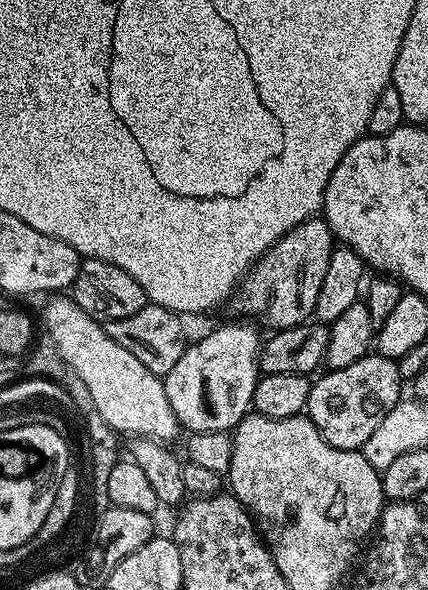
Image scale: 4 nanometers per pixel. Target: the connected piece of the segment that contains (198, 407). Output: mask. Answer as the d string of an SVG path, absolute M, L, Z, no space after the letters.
M216 328L212 330L216 337L205 332L201 336L201 341L196 341L193 345L191 342L178 359L178 363L174 363L174 367L170 367L170 371L162 377L166 399L170 399L170 407L177 421L185 430L188 429L189 434L235 430L236 426L244 420L252 404L252 398L248 395L248 389L244 389L244 385L238 385L238 388L232 389L232 393L224 389L224 333L218 332Z

